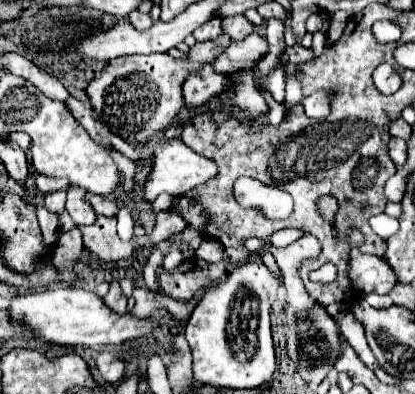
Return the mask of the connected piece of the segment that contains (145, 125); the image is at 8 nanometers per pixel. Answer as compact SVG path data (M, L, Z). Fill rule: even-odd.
M219 36L211 42L195 44L185 60L171 58L169 54L147 54L147 56L123 56L111 60L95 78L87 84L85 92L97 118L117 136L131 144L147 144L151 138L159 136L181 112L183 84L191 72L201 70L205 64L213 64L219 54L229 46L227 36Z

